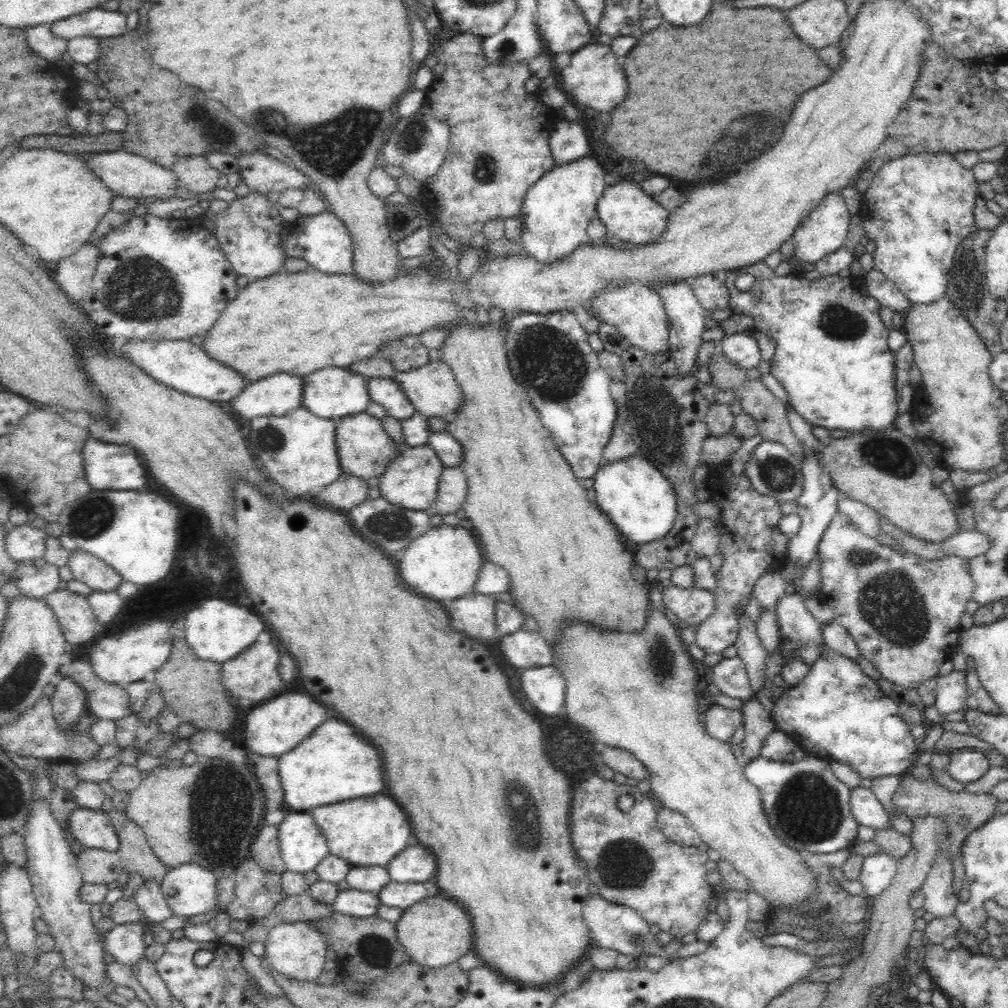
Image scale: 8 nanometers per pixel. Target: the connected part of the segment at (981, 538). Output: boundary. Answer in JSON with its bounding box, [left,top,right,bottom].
[936,530,990,559]

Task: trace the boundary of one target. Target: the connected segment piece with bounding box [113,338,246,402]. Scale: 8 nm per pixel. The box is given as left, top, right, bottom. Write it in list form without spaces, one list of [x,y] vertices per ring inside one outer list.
[[[150,339],[132,341],[114,341],[116,349],[124,357],[130,359],[138,369],[152,377],[157,383],[166,385],[188,396],[206,400],[232,400],[244,386],[246,381],[232,367],[224,366],[212,359],[199,345],[194,345],[188,339]]]

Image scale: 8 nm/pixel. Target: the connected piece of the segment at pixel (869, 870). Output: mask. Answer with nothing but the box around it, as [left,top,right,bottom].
[858,853,897,900]

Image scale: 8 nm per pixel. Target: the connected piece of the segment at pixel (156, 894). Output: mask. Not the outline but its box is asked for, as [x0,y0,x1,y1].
[132,881,173,923]

